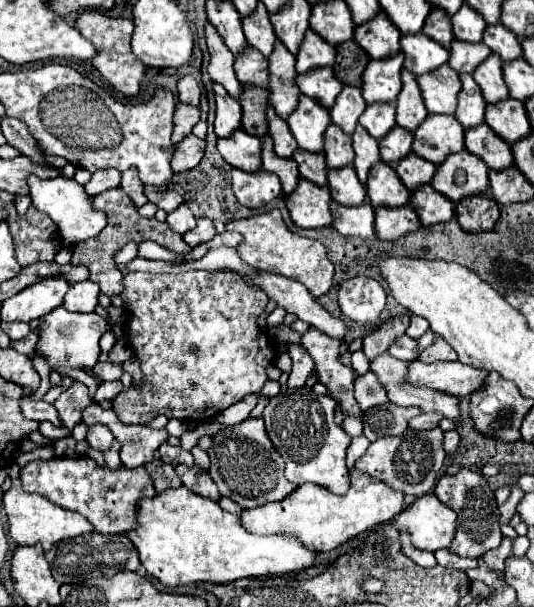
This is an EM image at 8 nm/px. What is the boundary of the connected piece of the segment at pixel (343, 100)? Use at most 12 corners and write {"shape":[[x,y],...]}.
{"shape":[[345,85],[329,109],[331,121],[351,135],[367,103]]}

